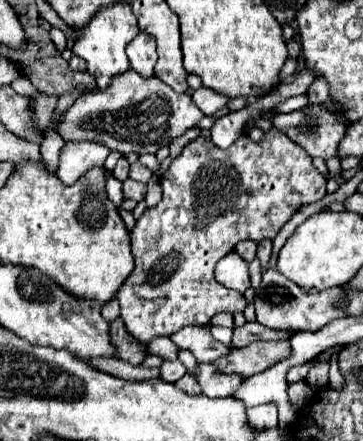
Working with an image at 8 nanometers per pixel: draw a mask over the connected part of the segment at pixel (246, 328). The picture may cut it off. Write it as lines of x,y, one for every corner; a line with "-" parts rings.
245,323
243,327
233,329
233,341
231,347
243,347
253,341
279,341
287,339
291,333
277,333
269,327
263,327
261,323

